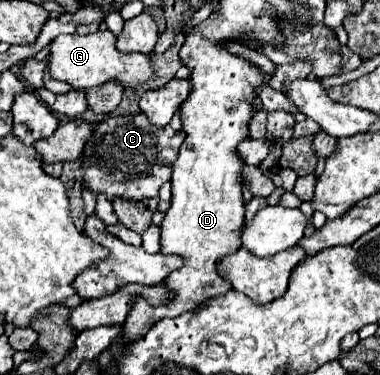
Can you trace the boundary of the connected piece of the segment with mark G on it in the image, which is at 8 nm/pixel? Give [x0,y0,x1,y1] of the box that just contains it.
[48,30,156,90]

